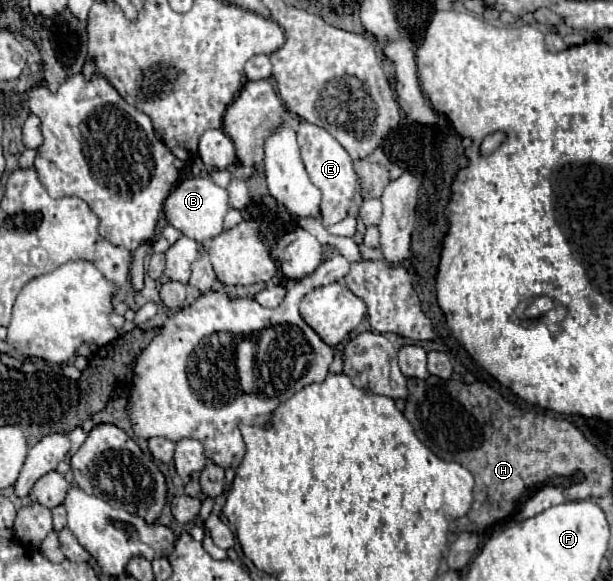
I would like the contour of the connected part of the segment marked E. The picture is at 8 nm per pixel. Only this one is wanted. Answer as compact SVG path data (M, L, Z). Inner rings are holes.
M300 121L296 127L296 135L298 135L298 147L302 153L302 161L304 167L310 175L310 181L322 191L322 217L320 223L324 227L334 225L338 221L342 221L348 213L350 201L356 193L356 173L352 167L352 159L346 153L346 149L322 127L312 125L308 121Z

